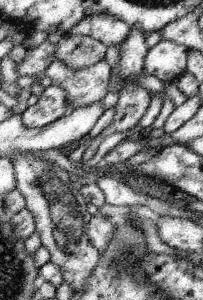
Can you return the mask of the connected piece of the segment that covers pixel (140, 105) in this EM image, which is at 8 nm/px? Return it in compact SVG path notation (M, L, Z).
M135 83L123 84L115 105L112 124L117 132L133 128L149 106L151 94Z

